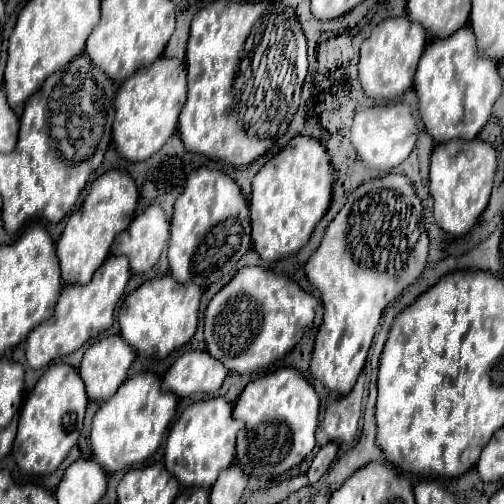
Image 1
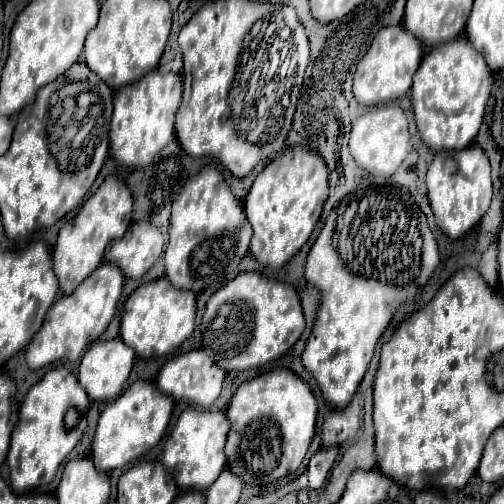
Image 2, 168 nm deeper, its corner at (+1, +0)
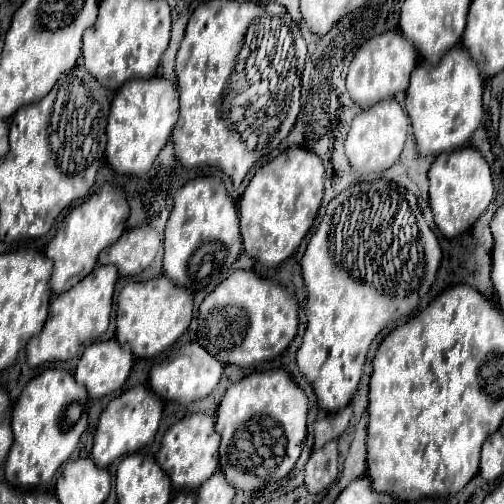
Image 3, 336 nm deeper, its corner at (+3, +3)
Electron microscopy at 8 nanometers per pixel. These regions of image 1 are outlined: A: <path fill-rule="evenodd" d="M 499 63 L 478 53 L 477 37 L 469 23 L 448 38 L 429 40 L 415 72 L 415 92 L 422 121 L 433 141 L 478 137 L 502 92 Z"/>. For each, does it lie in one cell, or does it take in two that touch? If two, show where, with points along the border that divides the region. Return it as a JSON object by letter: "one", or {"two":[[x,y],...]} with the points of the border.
{"A":"one"}

